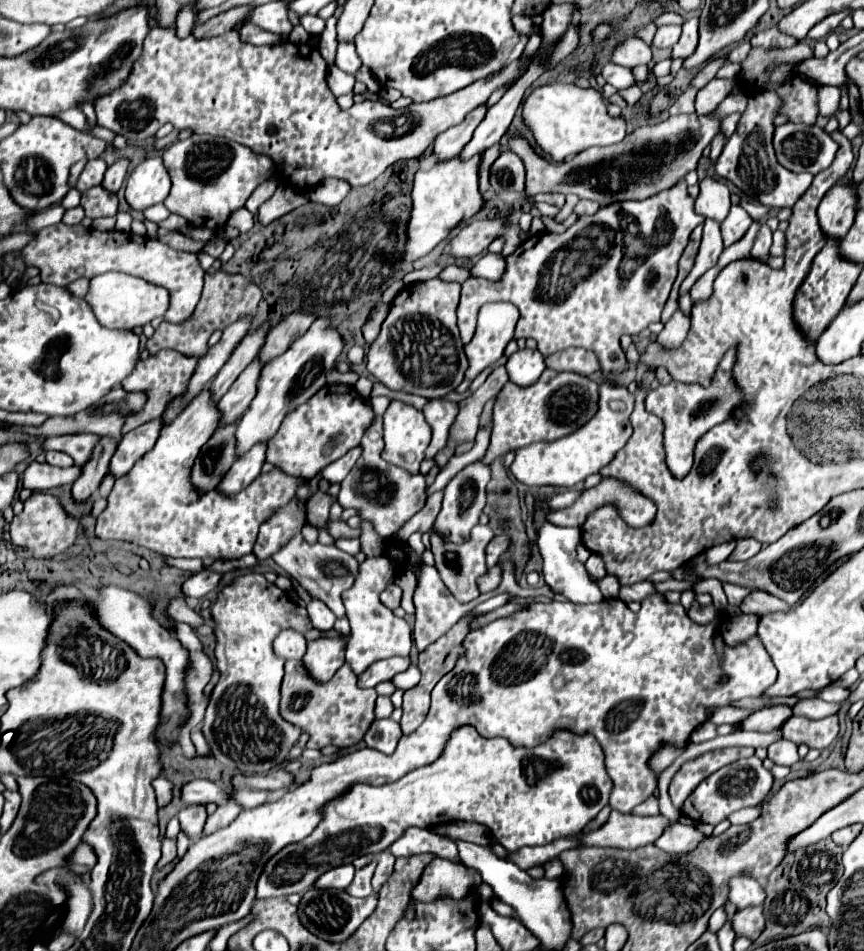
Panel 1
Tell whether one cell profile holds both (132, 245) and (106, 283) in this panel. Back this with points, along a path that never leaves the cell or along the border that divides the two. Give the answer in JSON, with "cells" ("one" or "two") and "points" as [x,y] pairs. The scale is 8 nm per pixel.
{"cells":"two","points":[[90,279],[102,273],[117,271],[145,279],[154,285],[164,287],[168,291]]}

